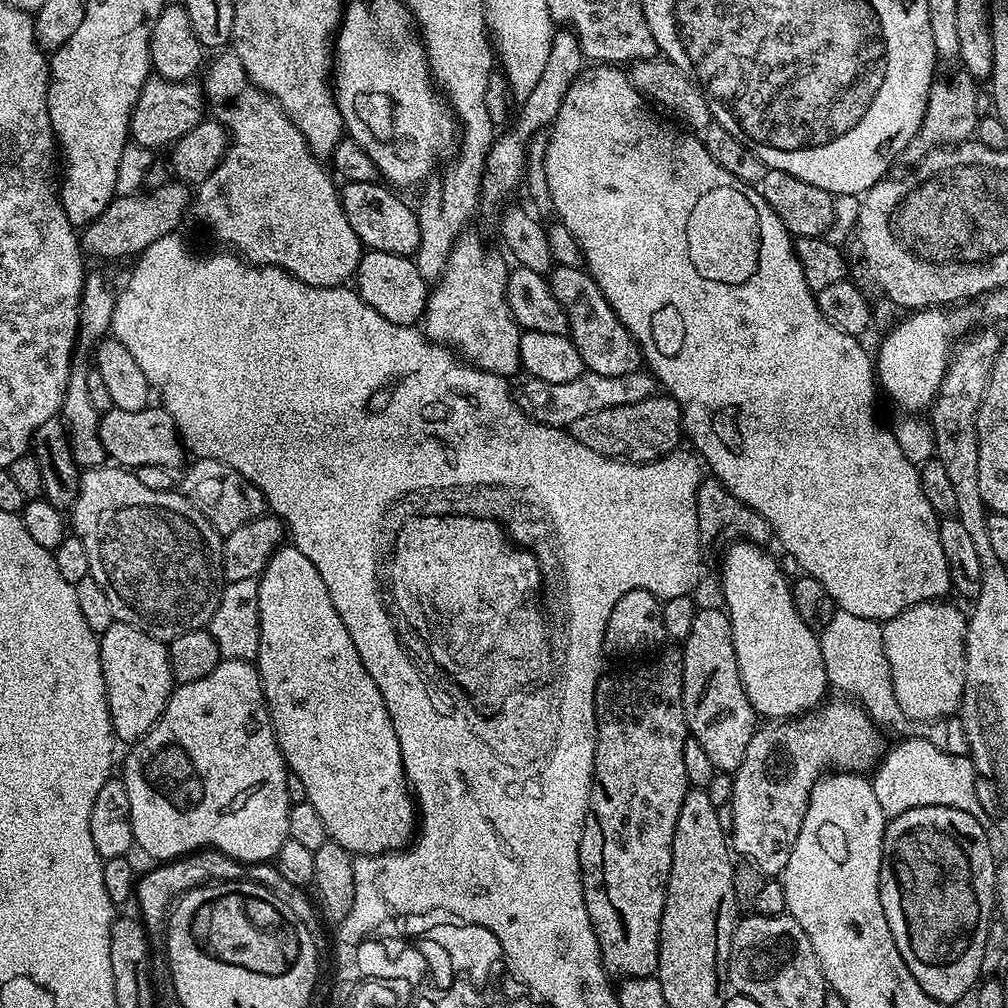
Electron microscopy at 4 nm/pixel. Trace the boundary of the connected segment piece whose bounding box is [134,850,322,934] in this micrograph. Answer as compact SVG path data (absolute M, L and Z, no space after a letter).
M197 850L189 855L181 856L167 862L157 863L156 868L152 868L148 873L141 875L136 881L134 893L134 904L140 907L139 919L144 925L144 931L148 934L152 932L163 933L168 927L169 915L176 903L185 892L192 891L193 888L202 888L205 884L213 882L223 882L226 880L250 880L253 884L260 884L263 888L268 888L279 898L291 904L292 909L298 914L298 918L303 922L313 934L319 933L321 917L317 909L308 905L308 900L303 895L301 889L295 888L282 874L278 874L275 863L272 862L241 862L232 859L224 852L215 850Z

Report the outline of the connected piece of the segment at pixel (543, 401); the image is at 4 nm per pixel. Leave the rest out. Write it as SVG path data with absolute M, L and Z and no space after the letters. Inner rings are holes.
M585 370L581 372L578 378L559 380L558 382L524 378L524 381L520 385L515 385L512 388L512 401L520 407L522 414L526 414L534 422L568 430L571 429L574 422L578 422L578 418L582 418L586 414L594 414L597 410L609 408L610 406L626 406L630 402L642 402L648 396L653 395L657 391L657 388L658 381L656 377L647 370L641 370L634 374L622 374L618 378L606 378L602 374L594 374Z

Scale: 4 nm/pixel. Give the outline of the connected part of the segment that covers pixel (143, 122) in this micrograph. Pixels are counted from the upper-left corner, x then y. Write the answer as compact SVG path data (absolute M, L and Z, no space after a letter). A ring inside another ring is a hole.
M149 75L148 81L142 86L138 102L132 111L132 117L128 123L128 131L130 133L131 143L159 150L159 148L167 149L175 144L178 138L182 138L182 134L186 134L190 130L194 130L194 126L198 126L206 119L206 97L203 87L199 83L192 80L164 80L161 76Z

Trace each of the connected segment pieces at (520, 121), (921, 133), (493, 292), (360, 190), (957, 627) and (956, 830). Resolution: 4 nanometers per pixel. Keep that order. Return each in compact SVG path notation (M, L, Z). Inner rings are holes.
M561 27L553 31L550 55L546 57L542 78L538 78L534 90L530 90L528 97L519 105L520 113L517 116L515 113L514 116L516 128L509 127L507 129L509 132L505 136L497 135L484 158L484 177L480 179L483 207L485 204L488 208L499 209L505 203L503 200L507 198L508 192L514 191L519 186L520 179L524 176L524 163L528 160L528 139L535 132L543 133L551 125L558 110L562 110L562 98L566 98L566 90L570 90L572 83L580 77L580 73L585 71L585 68L584 51L572 30Z
M956 70L953 76L948 76L945 80L940 79L933 79L928 91L926 110L922 114L922 126L918 126L918 134L910 138L904 151L904 156L912 159L912 162L918 162L922 157L930 155L935 148L963 144L976 135L976 126L982 115L982 109L976 105L977 81L963 70Z
M471 230L461 232L452 248L451 256L447 257L448 269L441 274L440 281L429 291L428 304L424 308L422 317L422 331L428 339L452 349L461 360L473 364L475 368L512 378L512 375L516 371L519 373L522 368L520 362L522 329L517 324L506 298L510 264L507 259L505 260L498 253L491 252L478 233Z
M347 182L343 187L339 194L344 213L350 218L350 226L354 226L354 234L358 234L365 249L407 257L416 254L412 252L420 248L420 220L406 201L387 192L392 190L380 182Z
M948 602L918 604L887 621L883 625L883 633L886 658L889 659L890 674L893 676L894 698L901 706L902 714L923 722L935 722L943 716L955 717L960 711L966 678L964 639L968 633L968 622L965 613L951 608Z
M918 806L914 810L906 810L906 814L893 816L887 821L884 830L884 854L880 862L880 901L886 914L886 922L890 926L890 934L898 946L898 954L906 962L910 974L914 974L914 982L926 990L930 998L937 1000L942 1006L956 1004L964 995L971 993L981 979L982 950L986 950L986 930L992 925L996 907L996 870L998 860L992 857L992 844L984 833L985 825L966 810L954 810L950 806Z

